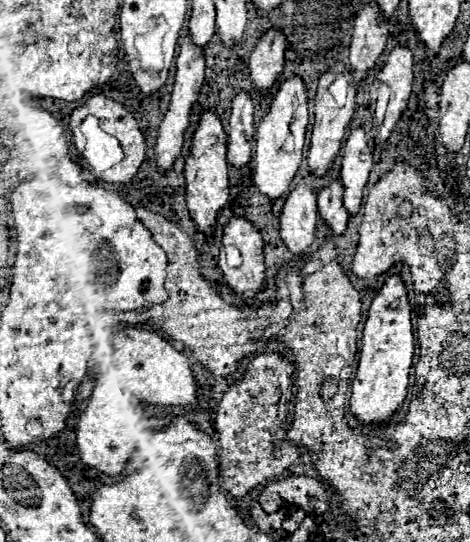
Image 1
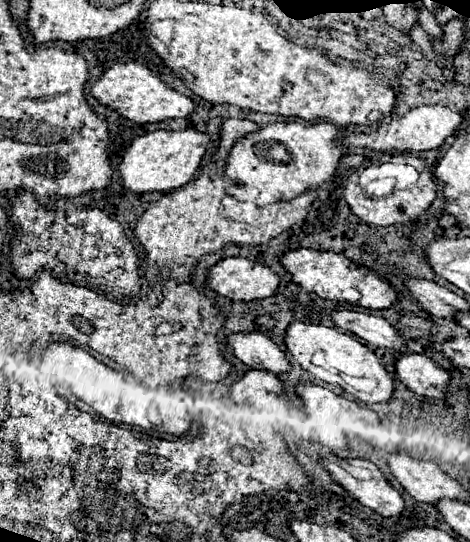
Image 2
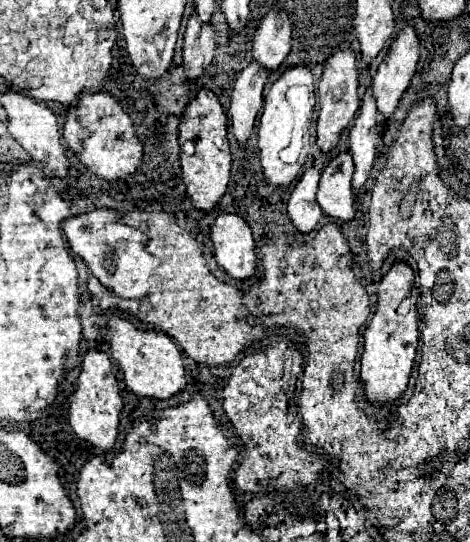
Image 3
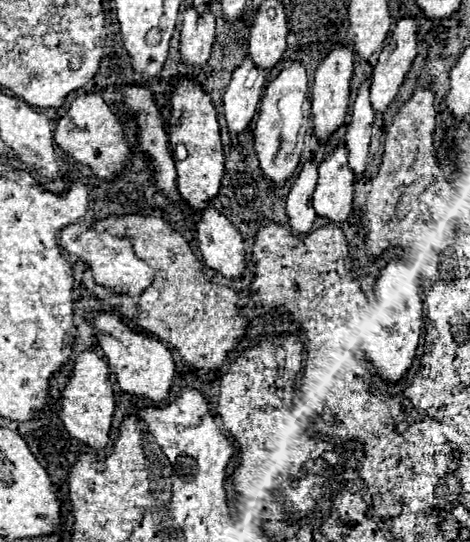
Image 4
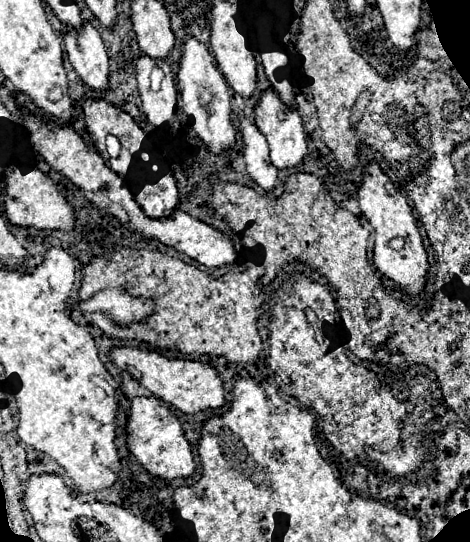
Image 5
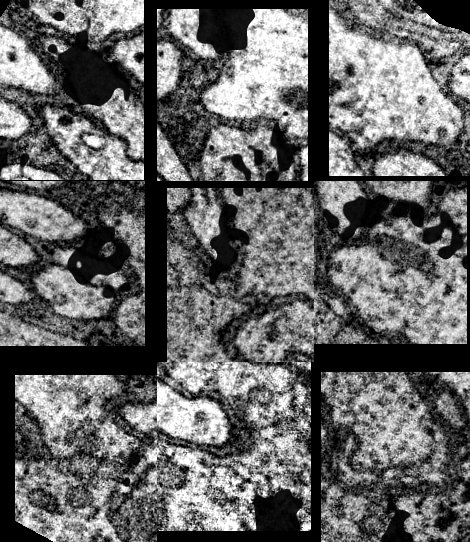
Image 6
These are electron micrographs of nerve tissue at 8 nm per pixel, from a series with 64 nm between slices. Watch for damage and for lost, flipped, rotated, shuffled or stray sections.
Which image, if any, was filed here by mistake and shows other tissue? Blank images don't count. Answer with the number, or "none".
none

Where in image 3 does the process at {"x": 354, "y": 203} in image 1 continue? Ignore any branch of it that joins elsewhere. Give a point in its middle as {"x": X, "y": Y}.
{"x": 362, "y": 149}

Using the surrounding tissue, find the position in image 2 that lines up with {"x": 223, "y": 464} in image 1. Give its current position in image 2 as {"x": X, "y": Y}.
{"x": 40, "y": 196}

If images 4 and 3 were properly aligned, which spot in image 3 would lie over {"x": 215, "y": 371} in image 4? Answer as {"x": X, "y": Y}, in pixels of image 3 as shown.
{"x": 220, "y": 363}

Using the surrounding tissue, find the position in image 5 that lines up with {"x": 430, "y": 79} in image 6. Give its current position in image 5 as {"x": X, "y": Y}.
{"x": 45, "y": 448}

